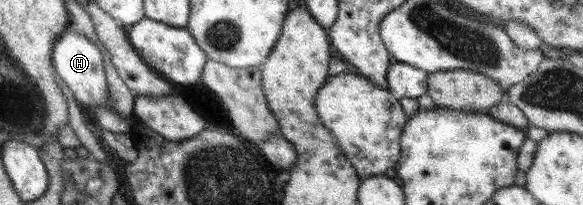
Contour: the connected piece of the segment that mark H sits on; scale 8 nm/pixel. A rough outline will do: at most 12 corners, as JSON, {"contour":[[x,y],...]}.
{"contour":[[68,29],[53,45],[55,72],[78,105],[110,100],[101,52]]}

